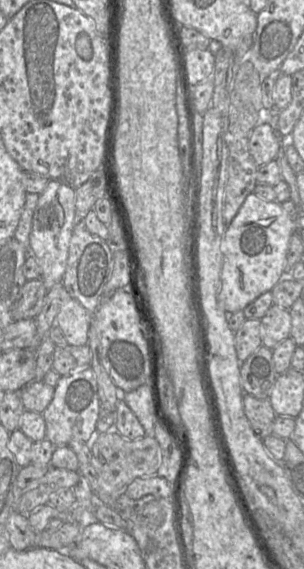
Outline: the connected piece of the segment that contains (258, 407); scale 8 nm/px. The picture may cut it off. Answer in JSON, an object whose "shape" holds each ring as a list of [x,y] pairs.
{"shape":[[[244,394],[243,408],[253,431],[260,439],[273,433],[276,413],[268,399],[259,399],[250,394]]]}

